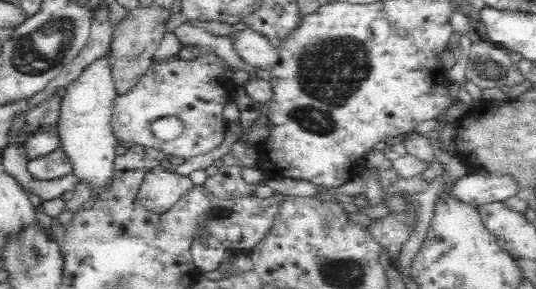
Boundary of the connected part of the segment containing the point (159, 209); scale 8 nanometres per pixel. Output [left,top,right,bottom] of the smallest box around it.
[139,165,194,214]

